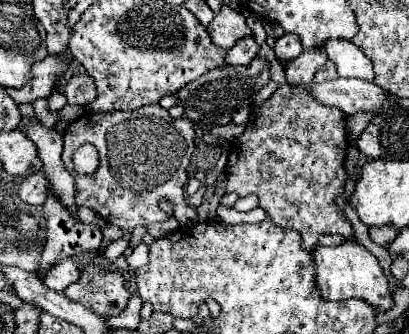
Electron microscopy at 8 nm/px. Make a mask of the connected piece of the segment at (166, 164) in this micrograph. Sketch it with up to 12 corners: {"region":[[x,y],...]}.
{"region":[[159,104],[83,114],[65,166],[95,144],[75,201],[125,234],[197,224],[185,202],[195,122]]}

